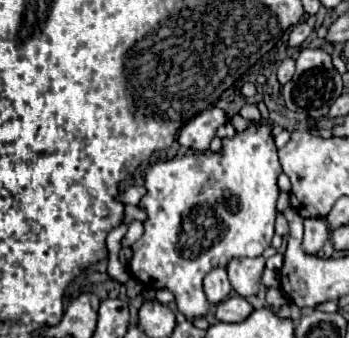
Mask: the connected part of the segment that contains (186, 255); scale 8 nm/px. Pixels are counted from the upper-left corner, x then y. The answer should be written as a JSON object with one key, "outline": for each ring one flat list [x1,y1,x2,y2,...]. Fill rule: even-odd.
{"outline":[[257,122,233,138,223,138,221,152,195,152,183,158,171,158,155,162,145,172,145,196,139,208,145,210,147,218,143,222,143,236,131,246,133,256,129,262,129,272,147,288,169,288,175,294,179,312,185,316,199,318,209,310,209,302,203,294,203,278,215,266,225,266,231,258,239,256,261,256,275,234,277,216,277,178,281,174,281,164,277,158,273,124]]}

